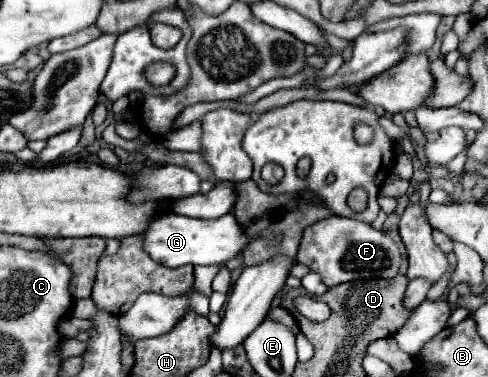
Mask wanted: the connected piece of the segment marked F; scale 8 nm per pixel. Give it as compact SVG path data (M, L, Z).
M332 215L330 219L322 219L304 229L298 263L316 271L326 287L334 287L354 279L392 279L400 271L402 257L396 243L386 233L368 223Z

